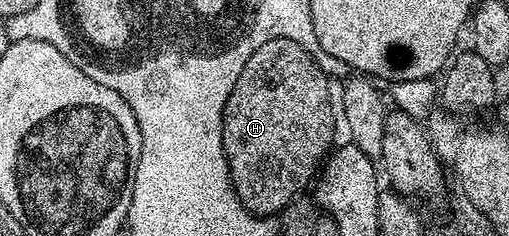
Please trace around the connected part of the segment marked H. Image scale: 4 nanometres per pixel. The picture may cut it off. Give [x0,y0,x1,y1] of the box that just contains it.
[223,39,337,216]

